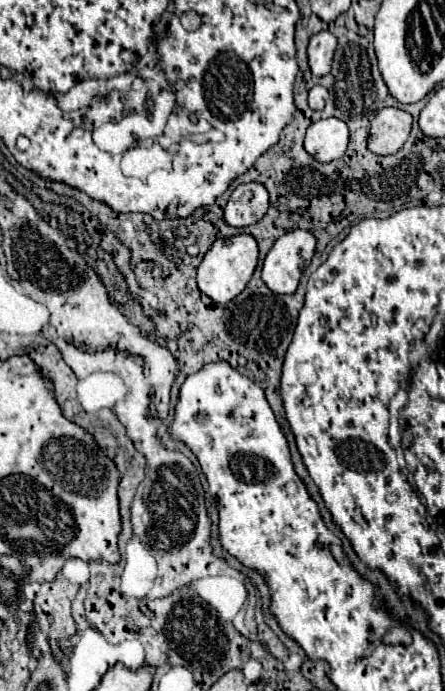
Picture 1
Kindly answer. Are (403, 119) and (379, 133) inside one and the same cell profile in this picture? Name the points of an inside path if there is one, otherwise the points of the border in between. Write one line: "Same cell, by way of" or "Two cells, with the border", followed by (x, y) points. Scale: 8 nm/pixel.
Same cell, by way of (391, 132)

